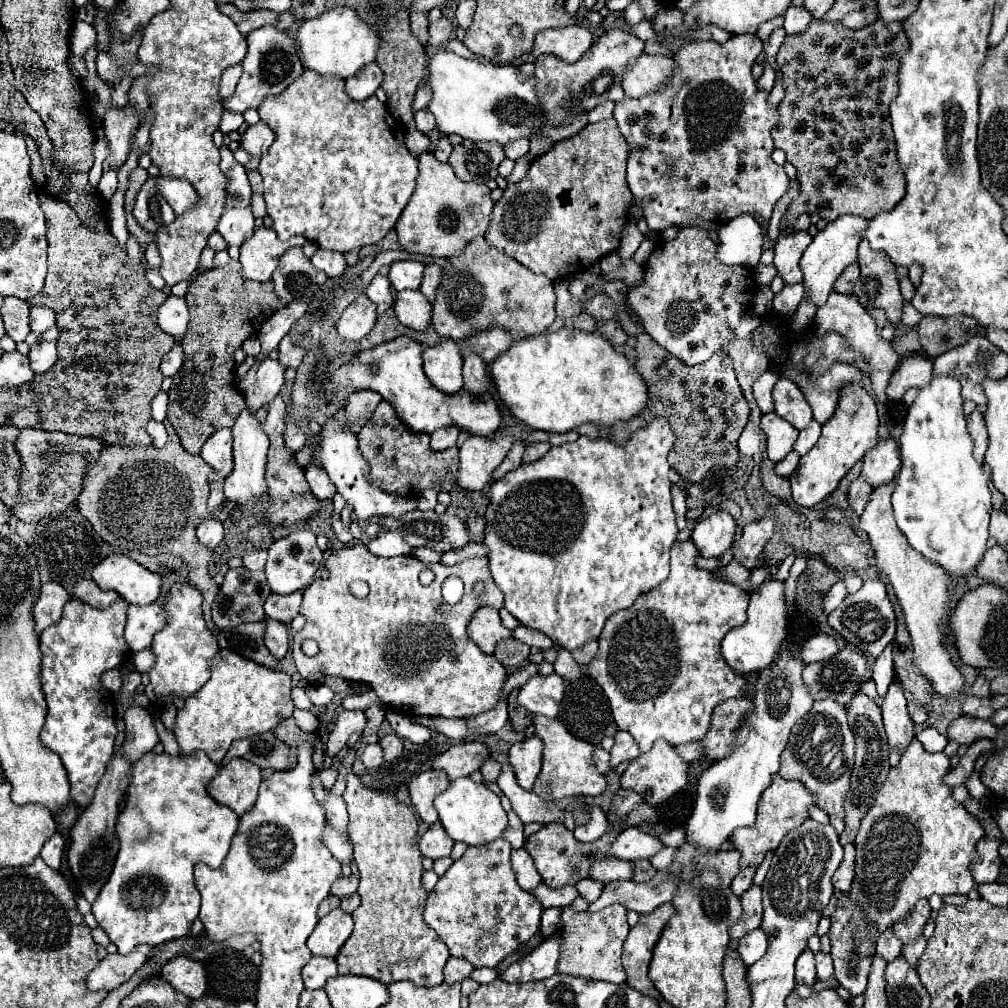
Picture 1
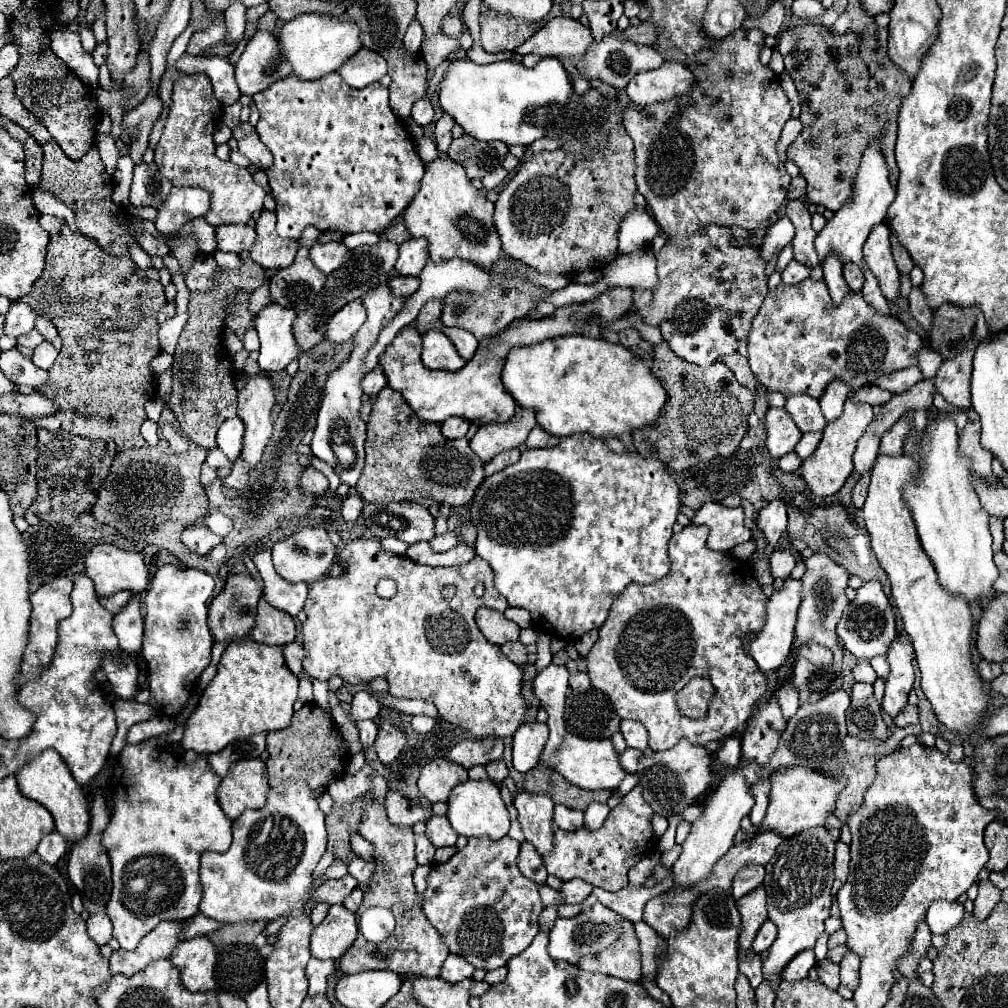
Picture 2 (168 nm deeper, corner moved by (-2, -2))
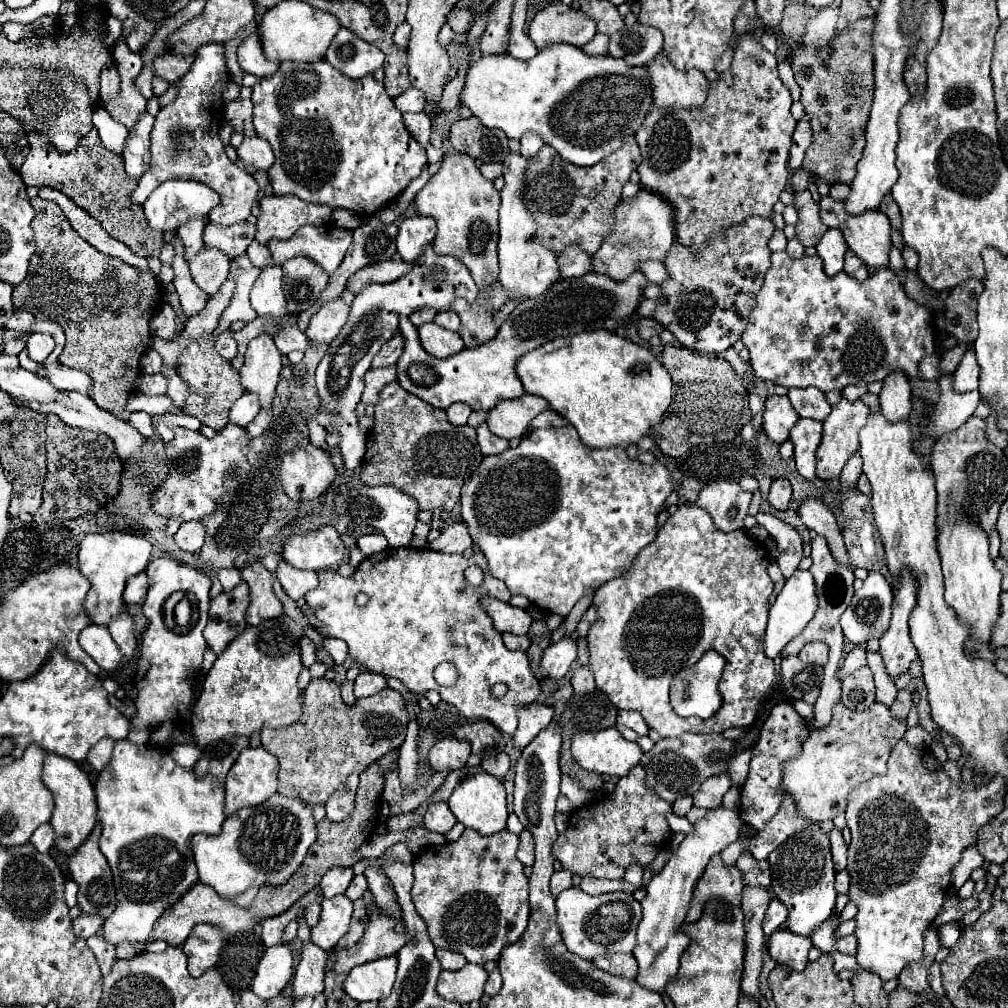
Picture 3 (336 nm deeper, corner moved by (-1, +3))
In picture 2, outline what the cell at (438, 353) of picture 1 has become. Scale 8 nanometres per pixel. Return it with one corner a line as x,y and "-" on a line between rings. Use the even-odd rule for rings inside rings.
428,331
422,345
422,363
432,371
460,371
466,363
442,331

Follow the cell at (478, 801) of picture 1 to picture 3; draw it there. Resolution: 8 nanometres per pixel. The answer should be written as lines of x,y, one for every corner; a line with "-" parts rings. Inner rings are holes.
477,772
477,774
471,774
465,780
461,780
449,798
449,808
461,824
477,830
483,836
503,830
507,824
507,816
509,816
507,802
505,802
505,788
499,778
495,778
487,772

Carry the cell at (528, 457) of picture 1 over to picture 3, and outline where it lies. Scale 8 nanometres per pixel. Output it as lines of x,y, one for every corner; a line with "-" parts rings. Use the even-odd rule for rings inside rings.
547,408
547,410
543,410
539,416
533,418
531,428
543,428
543,426
567,426
567,424
569,424
569,422
567,422
563,416
559,416
555,410

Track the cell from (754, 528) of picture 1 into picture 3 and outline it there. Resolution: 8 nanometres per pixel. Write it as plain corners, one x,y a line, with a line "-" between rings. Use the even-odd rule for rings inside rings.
777,478
771,484
771,492
769,492
769,504
775,510
787,510
787,504
791,500
791,484
787,478

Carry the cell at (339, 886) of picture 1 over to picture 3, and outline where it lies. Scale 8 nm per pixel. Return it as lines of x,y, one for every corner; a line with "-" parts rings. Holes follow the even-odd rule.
331,868
323,876
319,888
325,898
333,898
333,896
343,894
347,890
351,878
353,878
353,868

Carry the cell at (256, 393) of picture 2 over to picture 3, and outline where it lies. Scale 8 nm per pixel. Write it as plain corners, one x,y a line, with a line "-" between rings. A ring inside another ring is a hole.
259,334
249,342
241,368
241,384
247,392
259,394
261,408
273,402
281,366
283,356
269,334

